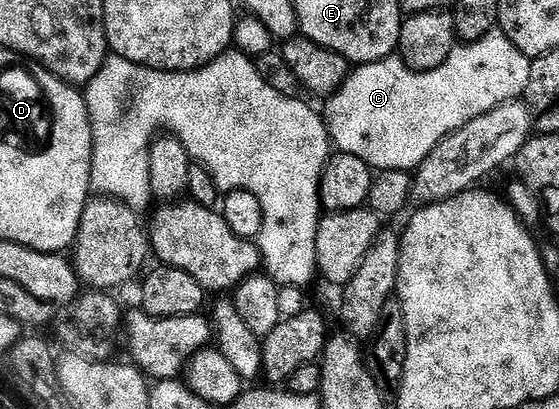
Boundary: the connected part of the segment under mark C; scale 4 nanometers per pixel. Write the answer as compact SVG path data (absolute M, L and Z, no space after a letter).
M496 31L485 35L485 39L473 41L470 43L460 44L449 55L449 59L439 69L434 69L432 73L416 73L415 70L409 69L404 63L402 57L392 55L386 57L384 61L375 61L372 65L358 66L348 77L347 81L339 89L339 92L330 98L325 120L327 122L327 132L333 138L333 145L339 153L348 153L354 157L360 157L365 164L371 166L372 170L382 171L384 169L405 169L414 171L431 152L441 144L444 139L451 133L456 133L461 127L465 127L473 119L481 115L491 113L498 105L506 105L509 101L522 98L523 92L527 90L529 75L531 74L532 58L526 57L519 48L512 43L501 31Z

